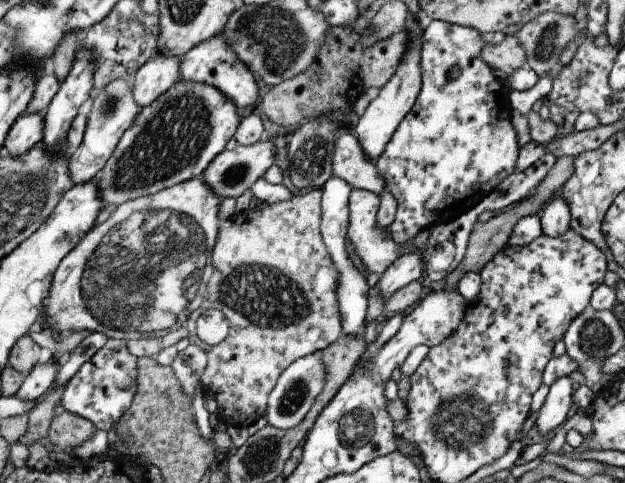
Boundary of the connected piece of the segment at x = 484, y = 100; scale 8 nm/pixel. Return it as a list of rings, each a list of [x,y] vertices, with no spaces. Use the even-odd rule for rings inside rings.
[[[431,21],[431,23],[422,30],[420,42],[420,65],[421,65],[421,86],[417,93],[413,106],[410,106],[409,112],[398,122],[397,128],[393,131],[390,139],[385,143],[382,153],[376,158],[376,169],[381,178],[386,182],[387,190],[392,194],[396,202],[396,211],[393,222],[389,225],[388,235],[398,245],[407,244],[413,236],[421,230],[432,228],[453,220],[456,216],[467,212],[474,204],[483,200],[487,195],[491,194],[493,188],[505,177],[512,176],[516,168],[516,160],[518,159],[518,150],[520,149],[515,139],[515,131],[509,122],[509,113],[512,108],[509,104],[508,95],[509,88],[505,86],[503,80],[493,76],[492,70],[488,64],[480,57],[481,51],[488,42],[488,36],[481,34],[478,30],[471,27],[459,25],[450,25],[445,21]]]

